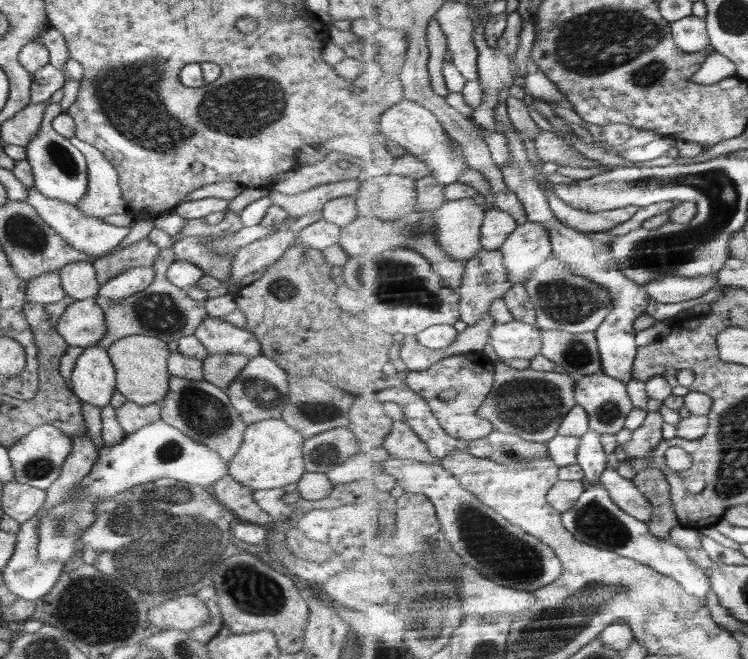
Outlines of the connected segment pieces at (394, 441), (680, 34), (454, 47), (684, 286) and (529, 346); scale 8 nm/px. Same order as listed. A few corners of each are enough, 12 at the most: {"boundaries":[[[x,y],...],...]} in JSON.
{"boundaries":[[[395,420],[384,447],[395,457],[432,464],[432,454],[407,421]],[[706,18],[673,22],[673,35],[686,52],[712,46]],[[447,2],[436,16],[449,52],[468,80],[480,80],[476,23],[468,3]],[[716,273],[666,275],[650,281],[650,297],[664,304],[701,298],[720,283]],[[526,321],[497,323],[499,359],[542,354],[542,329]]]}

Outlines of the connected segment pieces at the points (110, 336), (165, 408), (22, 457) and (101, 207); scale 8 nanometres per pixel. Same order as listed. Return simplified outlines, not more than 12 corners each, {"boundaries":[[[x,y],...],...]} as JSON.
{"boundaries":[[[159,249],[150,287],[119,301],[94,299],[106,317],[107,349],[133,334],[169,343],[207,315],[168,282],[176,258]],[[169,375],[160,416],[230,466],[245,429],[210,381]],[[42,424],[8,454],[14,478],[46,490],[72,438]],[[70,137],[87,161],[85,216],[127,214],[119,177],[91,144]]]}

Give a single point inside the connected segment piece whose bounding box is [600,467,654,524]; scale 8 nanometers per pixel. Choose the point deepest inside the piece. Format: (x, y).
(627, 494)

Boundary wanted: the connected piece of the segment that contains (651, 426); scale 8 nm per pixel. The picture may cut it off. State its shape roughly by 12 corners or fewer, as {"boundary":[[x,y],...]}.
{"boundary":[[650,412],[624,445],[631,456],[650,455],[665,440],[664,416]]}

